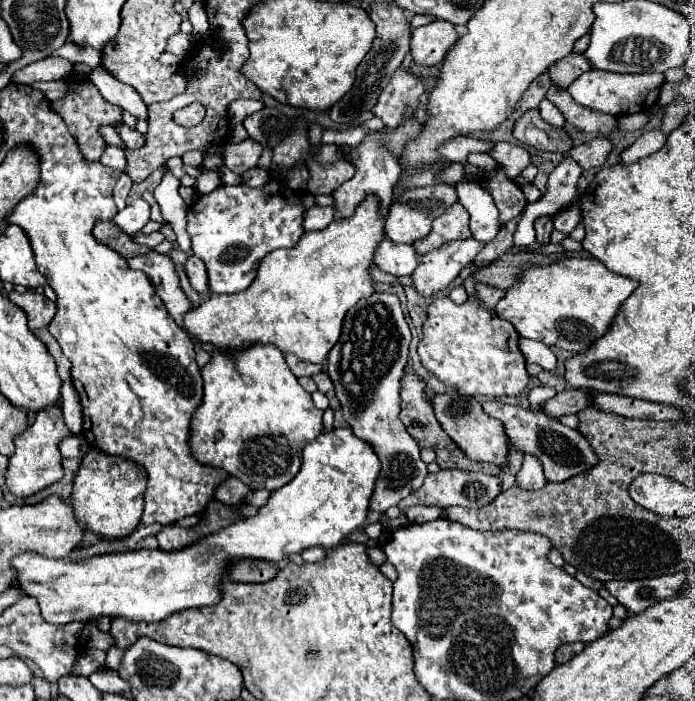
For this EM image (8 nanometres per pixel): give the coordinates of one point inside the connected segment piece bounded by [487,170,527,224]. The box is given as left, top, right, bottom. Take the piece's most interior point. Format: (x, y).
(508, 196)

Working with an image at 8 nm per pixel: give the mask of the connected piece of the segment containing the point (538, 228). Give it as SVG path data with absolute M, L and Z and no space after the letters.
M547 216L547 218L539 218L535 222L535 232L537 232L537 242L541 244L549 244L549 236L553 232L553 218Z

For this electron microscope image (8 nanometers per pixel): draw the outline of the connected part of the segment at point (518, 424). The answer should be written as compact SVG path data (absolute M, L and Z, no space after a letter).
M487 400L481 406L489 416L493 416L505 424L505 432L507 432L511 444L519 446L525 454L533 454L541 460L541 464L545 468L545 478L549 482L565 482L599 464L595 450L591 448L591 444L585 440L585 436L579 430L571 430L571 428L563 426L559 420L553 420L539 410L533 412L533 410L523 410L517 406L513 406L513 410L505 410L505 406L497 400Z

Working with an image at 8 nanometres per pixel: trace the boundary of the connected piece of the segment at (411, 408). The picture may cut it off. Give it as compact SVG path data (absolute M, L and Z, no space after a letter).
M403 374L401 378L401 422L403 426L407 428L407 432L415 438L415 442L421 446L421 448L431 448L435 454L437 454L437 464L441 470L447 470L447 468L459 468L459 470L469 470L469 472L485 472L485 474L491 474L491 476L499 476L501 468L493 466L493 464L481 464L481 462L471 462L463 456L463 452L449 440L449 436L443 432L441 424L437 422L435 414L433 414L433 404L431 400L427 398L425 394L425 382L423 378L419 378L417 374Z

